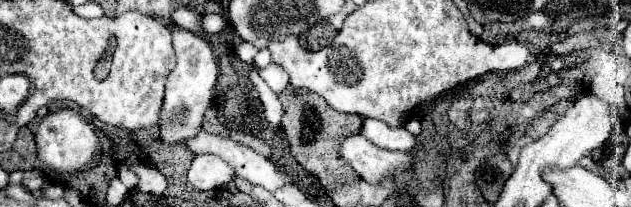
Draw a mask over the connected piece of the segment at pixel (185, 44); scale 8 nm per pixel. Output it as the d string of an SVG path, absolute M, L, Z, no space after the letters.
M171 21L171 35L173 35L173 49L177 53L177 67L167 79L165 85L165 99L163 99L163 123L159 127L159 135L165 143L181 143L193 137L201 129L201 119L207 107L213 101L213 87L217 83L217 59L213 49L203 37L197 37L177 23Z

